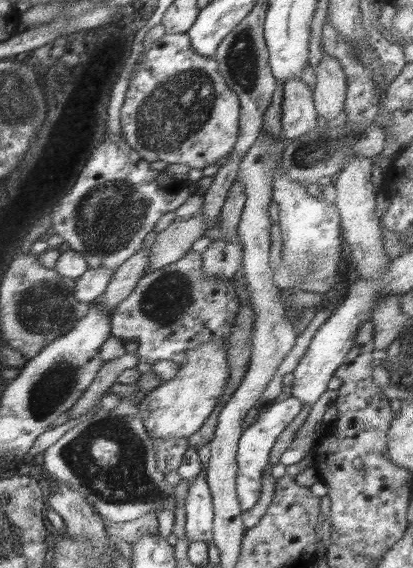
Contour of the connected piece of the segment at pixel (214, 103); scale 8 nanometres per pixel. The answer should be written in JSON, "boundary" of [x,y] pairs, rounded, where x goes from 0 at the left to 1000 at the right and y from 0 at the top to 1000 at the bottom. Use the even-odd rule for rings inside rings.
{"boundary":[[[419,58],[400,60],[390,69],[375,72],[363,83],[363,90],[356,90],[346,102],[346,109],[337,113],[337,123],[327,130],[327,137],[315,143],[310,150],[298,187],[291,197],[291,217],[295,222],[295,238],[308,255],[324,262],[341,280],[351,283],[402,283],[404,287],[446,287],[458,290],[467,298],[489,298],[501,290],[516,290],[530,283],[530,280],[550,278],[564,257],[571,254],[579,238],[579,206],[581,206],[581,181],[574,165],[554,157],[542,136],[530,129],[528,111],[521,100],[501,102],[487,99],[462,86],[462,70],[453,58]]]}

